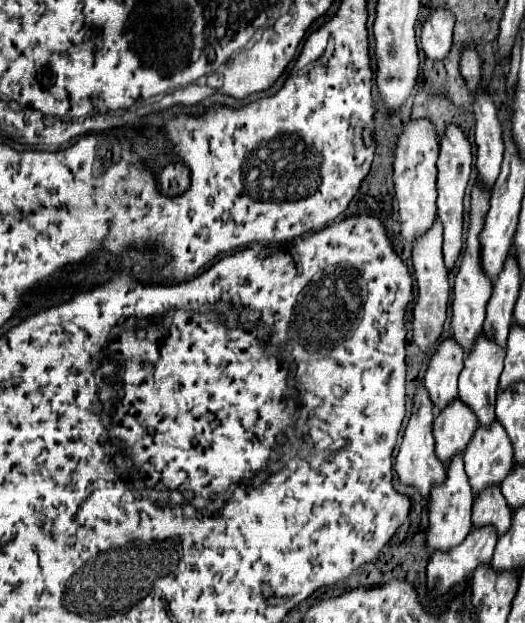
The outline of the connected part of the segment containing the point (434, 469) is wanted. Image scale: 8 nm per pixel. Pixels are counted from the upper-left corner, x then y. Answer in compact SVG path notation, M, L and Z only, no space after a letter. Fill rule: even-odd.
M418 383L416 387L416 395L414 395L414 407L412 407L412 415L410 421L404 429L402 435L402 443L396 455L396 473L402 485L412 485L418 489L418 493L428 499L430 497L430 489L436 483L444 481L446 475L446 465L436 457L434 453L434 437L432 437L432 419L434 419L434 405L430 401L430 395L426 391L426 387L422 383Z

